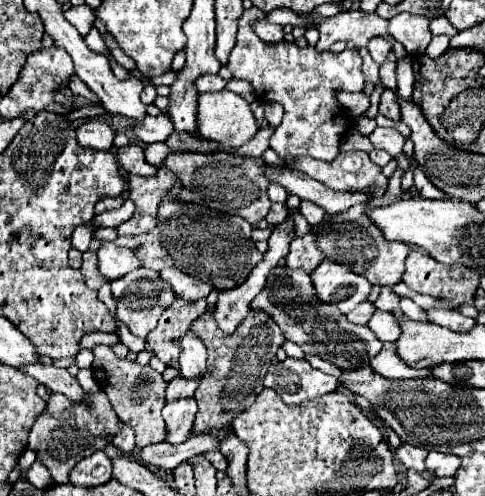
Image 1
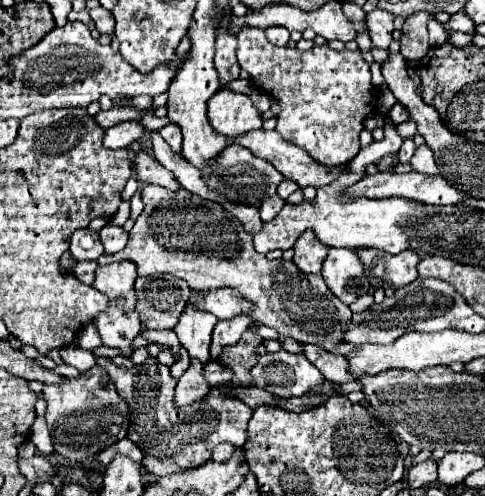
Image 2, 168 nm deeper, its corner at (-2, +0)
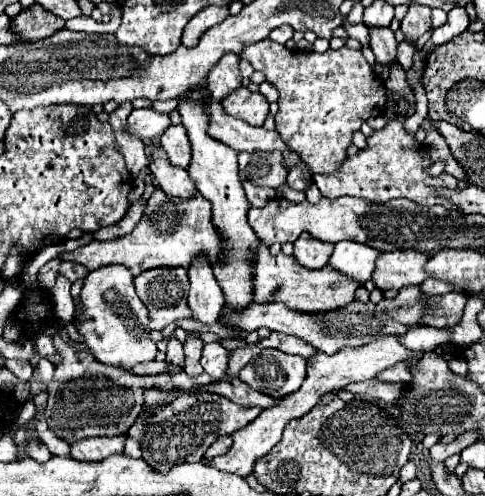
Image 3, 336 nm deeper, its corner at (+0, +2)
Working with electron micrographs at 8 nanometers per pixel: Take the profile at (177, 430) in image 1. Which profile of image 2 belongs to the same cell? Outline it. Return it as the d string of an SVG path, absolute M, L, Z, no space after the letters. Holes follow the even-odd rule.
M193 360L189 370L179 378L175 388L175 406L183 408L193 402L201 402L211 392L211 386L203 380L203 364Z

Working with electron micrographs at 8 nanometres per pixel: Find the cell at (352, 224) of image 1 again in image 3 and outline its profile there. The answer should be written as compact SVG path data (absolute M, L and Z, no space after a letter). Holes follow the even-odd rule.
M395 250L383 252L377 260L377 268L373 274L373 282L381 290L421 284L427 278L425 264L429 254L417 250Z

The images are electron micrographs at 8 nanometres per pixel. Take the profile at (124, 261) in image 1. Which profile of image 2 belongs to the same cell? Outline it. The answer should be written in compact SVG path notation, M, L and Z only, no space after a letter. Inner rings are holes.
M113 262L107 266L99 266L95 274L97 274L97 278L93 282L93 288L97 288L99 292L103 292L109 298L109 308L105 312L101 312L95 320L97 332L105 346L119 348L123 354L131 354L131 350L133 350L131 342L141 332L139 314L135 312L137 298L135 298L135 290L133 290L133 282L137 278L137 266L133 266L133 262Z

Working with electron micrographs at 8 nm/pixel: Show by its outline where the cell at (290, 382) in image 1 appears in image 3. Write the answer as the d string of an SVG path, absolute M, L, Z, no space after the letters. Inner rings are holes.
M265 348L259 356L251 358L251 362L239 372L239 378L257 392L283 398L301 388L305 366L307 360L303 356Z

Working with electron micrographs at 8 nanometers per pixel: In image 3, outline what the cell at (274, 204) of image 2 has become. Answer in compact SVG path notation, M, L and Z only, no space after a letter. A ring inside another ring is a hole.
M243 180L243 188L247 194L247 200L251 206L265 206L269 200L273 200L277 196L275 190L271 188L259 188L255 184L249 184L247 180Z

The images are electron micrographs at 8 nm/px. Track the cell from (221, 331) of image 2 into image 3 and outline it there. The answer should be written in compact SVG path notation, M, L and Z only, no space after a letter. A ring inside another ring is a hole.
M205 344L203 356L201 356L201 366L203 370L213 378L219 380L227 372L227 362L229 362L229 350L225 350L221 344Z

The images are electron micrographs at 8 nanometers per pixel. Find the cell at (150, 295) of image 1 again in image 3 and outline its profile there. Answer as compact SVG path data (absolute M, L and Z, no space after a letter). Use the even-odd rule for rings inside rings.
M155 268L135 278L137 296L149 310L149 328L163 330L167 324L191 318L187 308L187 268Z

